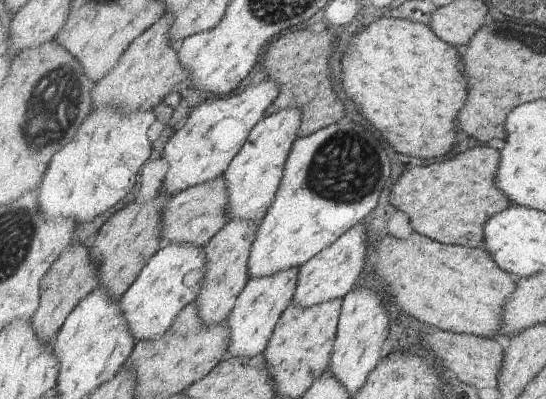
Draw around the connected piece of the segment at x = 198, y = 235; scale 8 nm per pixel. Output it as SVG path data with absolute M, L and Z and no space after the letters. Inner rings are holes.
M219 176L211 182L197 184L187 190L173 195L168 200L169 206L163 210L164 244L189 242L199 248L204 248L211 239L228 223L227 207L229 204L227 178Z

